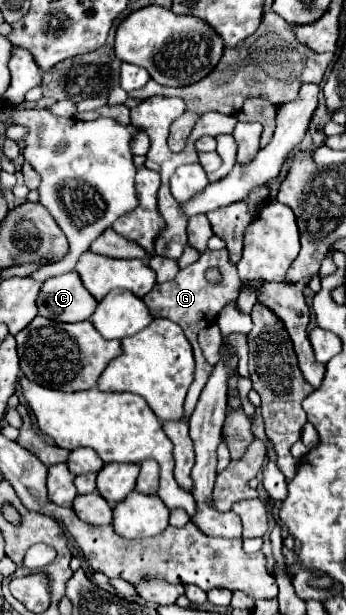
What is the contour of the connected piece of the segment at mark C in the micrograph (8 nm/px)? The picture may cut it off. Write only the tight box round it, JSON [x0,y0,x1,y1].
[37,271,97,321]

